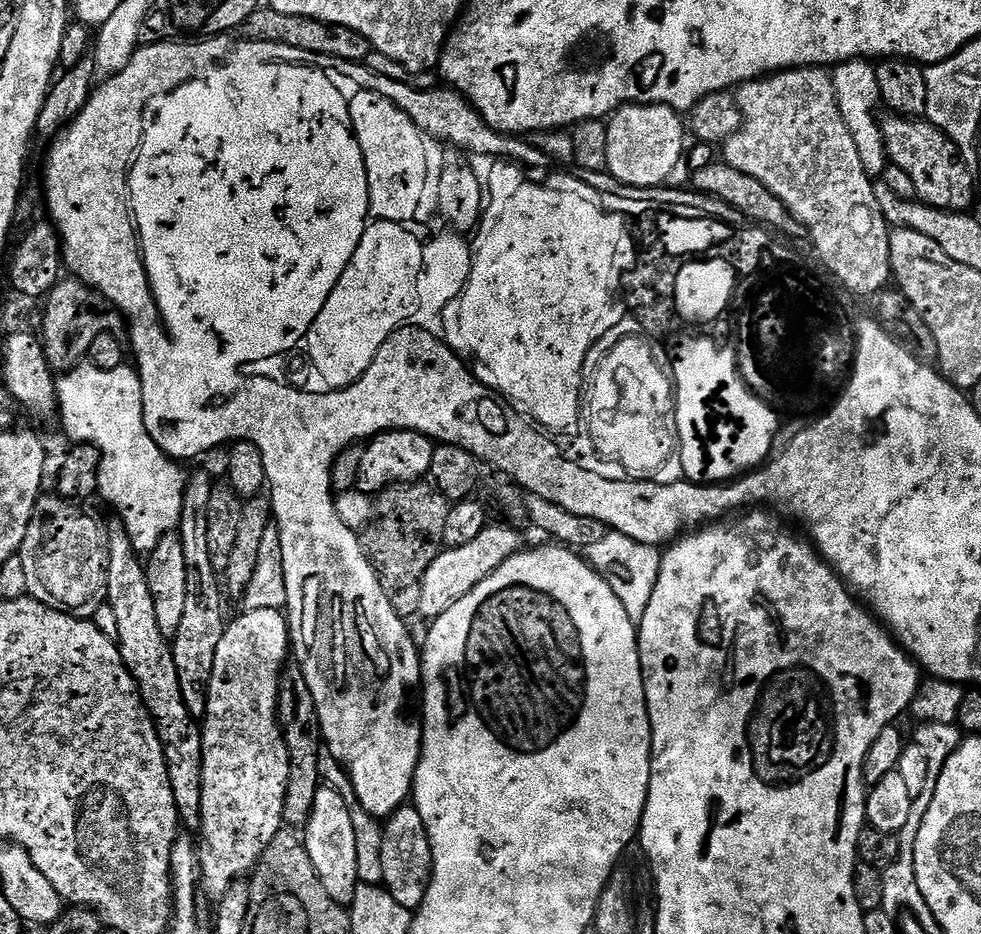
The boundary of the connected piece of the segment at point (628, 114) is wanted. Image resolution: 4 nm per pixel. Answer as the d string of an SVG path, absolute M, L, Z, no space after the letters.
M625 104L607 121L607 174L629 189L659 188L672 176L684 152L686 124L681 113L665 104Z

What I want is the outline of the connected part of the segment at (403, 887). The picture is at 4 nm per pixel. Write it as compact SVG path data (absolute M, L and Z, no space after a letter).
M414 806L400 808L382 824L382 887L394 898L394 902L410 910L422 906L432 877L432 851L428 827L422 822L422 814Z

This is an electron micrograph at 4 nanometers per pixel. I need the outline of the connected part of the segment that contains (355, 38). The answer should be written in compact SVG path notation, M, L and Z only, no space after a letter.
M257 6L254 9L250 18L246 18L242 25L242 36L243 39L254 42L274 40L286 44L289 49L306 50L312 56L324 54L346 64L361 63L372 52L369 40L348 27L324 24L320 20L308 19L305 16L282 15L270 6Z

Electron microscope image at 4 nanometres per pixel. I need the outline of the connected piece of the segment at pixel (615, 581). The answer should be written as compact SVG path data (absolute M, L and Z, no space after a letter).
M608 530L603 538L586 550L588 563L604 578L610 590L618 594L618 602L622 602L633 622L643 621L646 606L652 604L652 597L658 592L662 552L656 548L659 547L630 538L627 532Z

